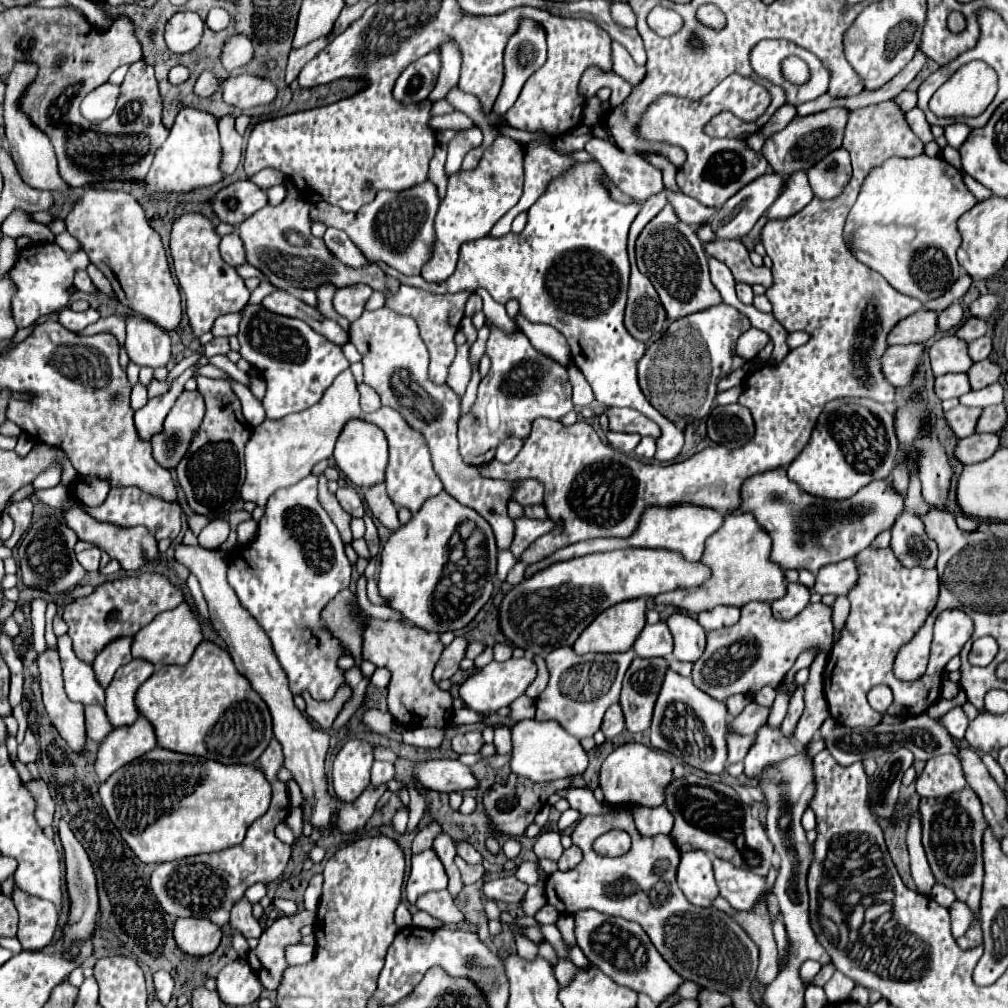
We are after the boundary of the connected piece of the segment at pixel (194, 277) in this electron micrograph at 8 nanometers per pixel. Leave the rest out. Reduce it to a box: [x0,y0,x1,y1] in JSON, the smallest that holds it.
[170,213,250,337]

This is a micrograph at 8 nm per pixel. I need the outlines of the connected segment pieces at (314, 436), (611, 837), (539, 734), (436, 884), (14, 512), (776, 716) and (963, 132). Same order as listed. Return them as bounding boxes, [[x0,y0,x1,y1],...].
[[240,369,360,507],[593,829,630,857],[510,721,588,781],[406,849,448,905],[2,497,33,549],[770,691,788,727],[944,123,972,149]]

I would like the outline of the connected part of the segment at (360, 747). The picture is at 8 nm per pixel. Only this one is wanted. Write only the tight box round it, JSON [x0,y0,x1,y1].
[332,740,374,803]

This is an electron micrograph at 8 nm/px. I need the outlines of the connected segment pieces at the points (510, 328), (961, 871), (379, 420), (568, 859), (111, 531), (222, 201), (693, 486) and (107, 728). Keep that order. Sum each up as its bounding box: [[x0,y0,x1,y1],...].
[[476,289,518,333],[920,787,986,917],[362,407,442,513],[558,845,582,871],[62,503,160,571],[210,179,268,227],[480,101,924,585],[86,705,114,745]]

